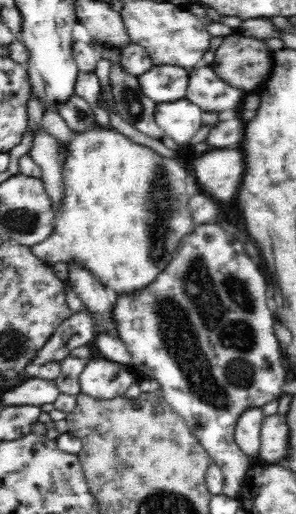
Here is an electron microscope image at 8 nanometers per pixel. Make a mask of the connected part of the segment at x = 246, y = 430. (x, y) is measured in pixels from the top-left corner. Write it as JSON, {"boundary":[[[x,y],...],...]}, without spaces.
{"boundary":[[[251,407],[243,411],[237,420],[234,439],[241,452],[248,456],[251,465],[260,462],[261,427],[264,419],[261,407]]]}

